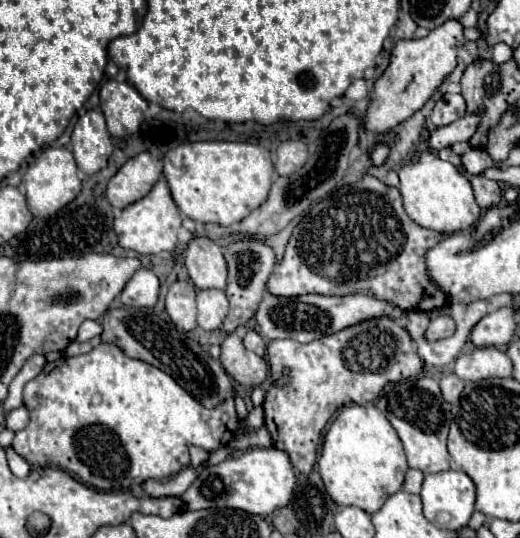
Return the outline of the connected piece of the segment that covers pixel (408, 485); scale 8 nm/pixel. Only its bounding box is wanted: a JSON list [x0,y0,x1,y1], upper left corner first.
[403,469,423,493]

